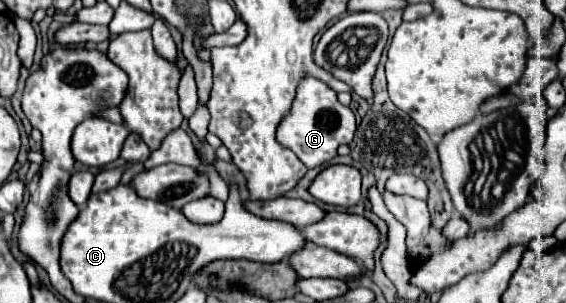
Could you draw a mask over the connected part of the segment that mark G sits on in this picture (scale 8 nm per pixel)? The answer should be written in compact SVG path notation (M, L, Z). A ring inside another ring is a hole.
M304 78L296 92L292 112L282 120L278 128L278 140L290 148L308 168L330 162L336 156L340 144L350 144L356 132L354 112L342 106L336 98L336 92L316 78Z

